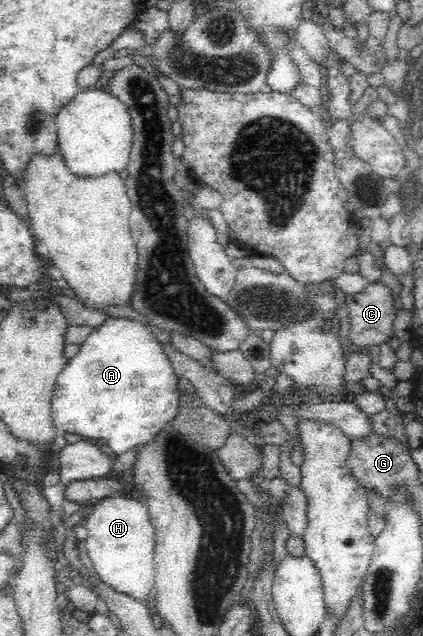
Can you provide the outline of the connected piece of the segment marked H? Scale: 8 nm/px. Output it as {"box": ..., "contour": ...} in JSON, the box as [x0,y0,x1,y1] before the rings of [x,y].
{"box":[81,496,155,601],"contour":[[[124,496],[107,497],[81,523],[88,531],[86,552],[99,578],[126,597],[145,601],[155,583],[155,530],[146,502]]]}

